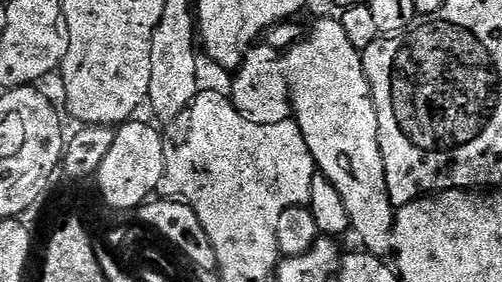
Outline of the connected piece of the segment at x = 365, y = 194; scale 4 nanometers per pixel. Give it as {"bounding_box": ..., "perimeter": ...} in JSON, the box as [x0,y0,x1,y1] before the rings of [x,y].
{"bounding_box":[290,16,395,259],"perimeter":[[[330,16],[312,23],[313,29],[311,25],[304,40],[298,42],[296,52],[290,57],[296,80],[296,94],[299,95],[297,108],[300,109],[300,114],[296,117],[297,126],[301,129],[320,176],[326,177],[335,187],[335,191],[343,195],[343,207],[347,207],[352,232],[357,232],[358,239],[365,244],[362,246],[374,257],[385,259],[395,249],[395,207],[387,191],[383,155],[379,147],[379,123],[373,93],[365,74],[365,62],[362,54],[355,47],[351,47],[351,39],[347,39],[340,20]]]}

